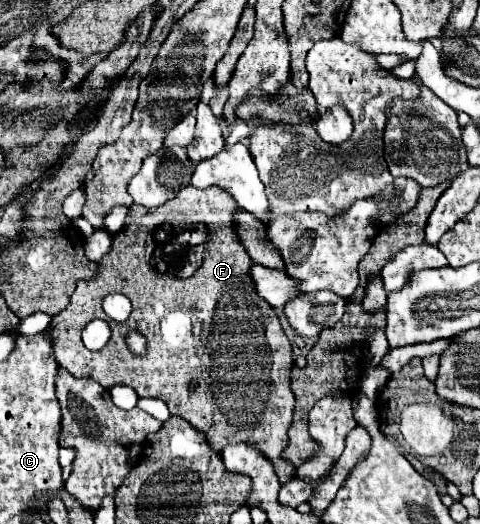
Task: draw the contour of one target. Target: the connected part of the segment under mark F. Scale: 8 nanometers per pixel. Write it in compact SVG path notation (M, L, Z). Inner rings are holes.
M449 184L423 188L419 210L411 210L411 214L403 214L403 218L379 230L367 256L359 262L361 284L351 296L351 306L347 306L345 316L335 324L337 328L333 326L319 334L317 344L305 356L305 368L293 366L293 346L281 328L277 312L251 286L247 270L253 262L231 226L237 202L225 190L219 190L219 186L205 190L187 186L171 202L149 210L143 218L133 220L129 230L113 238L111 250L97 264L97 274L89 280L79 280L69 306L51 320L55 360L73 376L95 378L107 390L125 384L141 398L163 400L171 414L185 418L195 430L205 434L213 452L221 454L225 446L239 442L255 446L275 466L279 482L287 484L295 478L295 466L315 452L307 430L311 406L323 394L355 396L355 388L347 384L345 372L349 368L367 368L363 326L383 328L385 310L367 316L361 308L367 274L379 274L383 262L389 262L403 246L423 244L425 222L447 188ZM113 292L125 294L133 304L133 312L123 324L111 320L101 308L103 298ZM95 318L111 326L111 338L99 352L87 350L81 342L83 326ZM341 328L353 330L343 336ZM129 330L147 338L145 356L137 356L127 348L125 336ZM193 378L199 380L195 392L189 390Z

